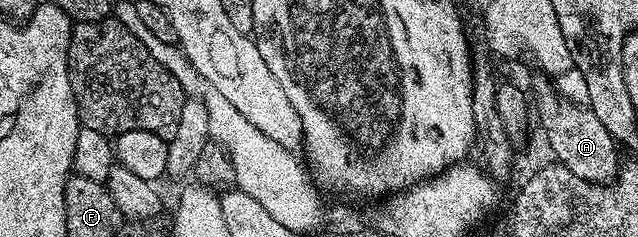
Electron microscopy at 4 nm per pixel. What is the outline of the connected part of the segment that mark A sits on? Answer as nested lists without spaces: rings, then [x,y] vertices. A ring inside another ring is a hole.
[[[539,77],[533,91],[533,111],[537,116],[537,123],[543,126],[547,134],[547,143],[556,160],[568,167],[577,177],[590,183],[608,184],[619,174],[621,160],[619,151],[615,148],[615,139],[604,120],[599,119],[591,112],[591,108],[578,103],[570,103],[559,94],[548,80]],[[539,115],[539,119],[538,119]]]

